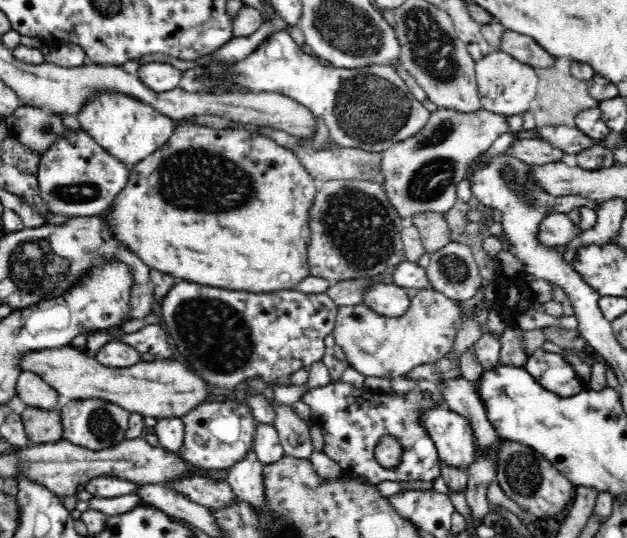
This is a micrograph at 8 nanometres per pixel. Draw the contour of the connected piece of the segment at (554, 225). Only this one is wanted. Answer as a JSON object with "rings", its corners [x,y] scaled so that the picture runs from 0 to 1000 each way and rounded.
{"rings":[[[890,392],[871,401],[856,426],[856,448],[864,459],[898,463],[903,452],[909,452],[922,437],[923,429],[914,426],[904,398]]]}

